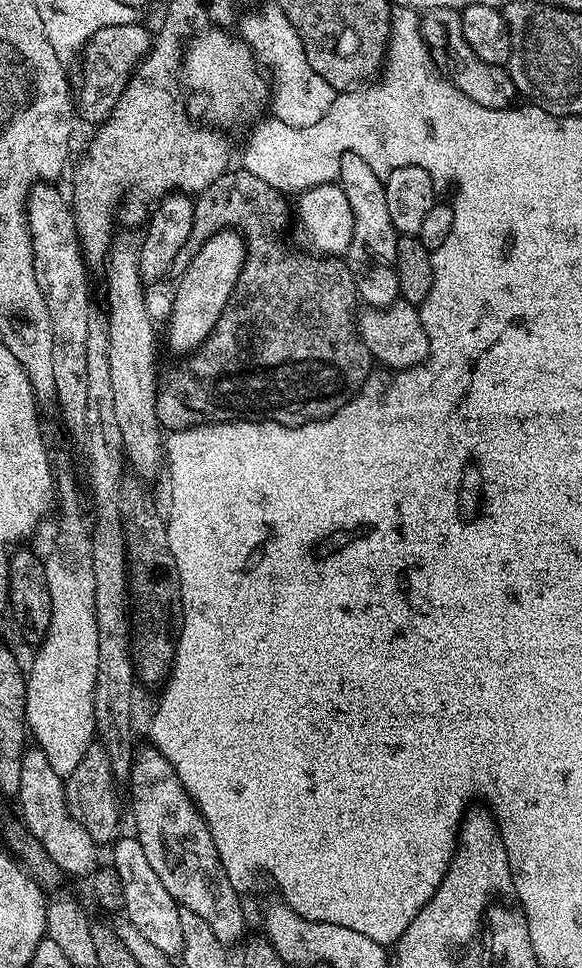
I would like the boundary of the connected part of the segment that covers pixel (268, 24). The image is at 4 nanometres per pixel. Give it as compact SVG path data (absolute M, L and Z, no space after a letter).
M275 2L256 10L245 9L237 17L236 32L241 40L250 45L259 63L269 72L270 106L274 108L273 115L290 126L313 126L324 118L337 96L337 91L309 67L304 43L296 30L290 26L274 29L274 18L280 20L283 17L284 11Z

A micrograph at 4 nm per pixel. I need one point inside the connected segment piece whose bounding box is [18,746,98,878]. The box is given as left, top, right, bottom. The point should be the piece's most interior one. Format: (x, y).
(43, 803)

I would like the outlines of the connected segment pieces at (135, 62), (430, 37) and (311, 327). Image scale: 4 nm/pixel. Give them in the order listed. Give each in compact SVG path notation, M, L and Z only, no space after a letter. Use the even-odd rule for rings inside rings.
M137 22L126 26L106 26L98 30L88 39L87 44L82 49L82 64L84 60L84 73L80 76L80 92L78 88L78 116L91 126L99 126L107 120L108 115L114 110L118 98L128 87L128 79L136 71L141 60L148 55L152 49L153 33L147 32L142 26L143 23Z
M433 8L423 17L424 43L428 45L433 60L442 66L447 79L451 80L462 94L469 96L474 102L478 102L487 108L507 108L517 99L518 93L514 82L510 78L507 67L491 60L478 58L466 42L462 34L462 18L460 12L454 8Z
M229 170L223 172L218 178L214 178L214 182L210 182L210 186L206 186L206 190L202 190L196 197L196 205L194 206L194 230L190 230L190 238L186 238L186 246L182 246L182 250L178 250L178 258L174 258L174 269L182 270L186 266L190 266L190 262L194 258L194 254L198 254L198 250L202 250L202 246L210 238L214 238L214 234L225 230L239 230L246 241L246 255L244 258L244 268L238 274L238 282L234 286L232 296L226 302L226 310L222 310L222 318L218 318L218 322L214 326L214 330L210 336L207 336L196 349L187 357L188 360L172 377L168 380L168 385L159 389L156 397L156 409L160 415L160 426L169 433L181 432L187 428L197 428L199 424L214 424L217 422L227 422L230 420L272 420L276 424L287 424L289 428L297 428L300 424L309 424L315 420L324 420L327 416L332 416L338 410L342 410L342 406L346 406L360 393L360 387L368 380L369 374L374 371L374 361L372 359L372 351L366 346L366 342L362 342L360 330L358 327L358 293L356 290L356 279L352 276L347 263L340 258L312 258L316 260L304 261L300 256L284 257L284 252L280 249L280 244L276 241L276 231L287 222L290 210L290 204L287 204L285 193L276 188L272 188L260 177L245 170ZM252 276L257 276L256 280L256 301L242 302L239 296L244 296L248 292L248 283L251 282Z

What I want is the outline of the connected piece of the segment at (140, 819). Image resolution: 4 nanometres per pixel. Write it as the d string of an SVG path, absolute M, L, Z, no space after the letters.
M145 746L140 752L135 753L130 773L130 785L132 784L132 820L136 823L134 835L146 850L146 858L154 874L162 878L162 886L176 899L178 905L189 908L198 918L203 918L206 926L214 930L214 934L225 946L232 946L235 940L243 941L244 936L244 908L240 905L241 893L230 882L222 862L218 858L218 852L212 841L212 835L200 814L200 809L192 803L187 790L182 786L174 766L153 746Z

